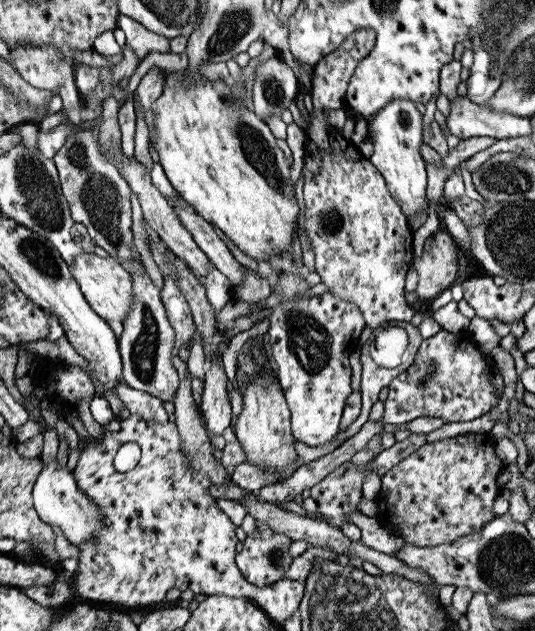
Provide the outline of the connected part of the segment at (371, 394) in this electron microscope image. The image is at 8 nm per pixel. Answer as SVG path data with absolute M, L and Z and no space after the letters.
M384 321L382 325L378 325L378 327L374 329L372 335L368 333L368 335L364 335L364 339L360 341L360 363L362 363L360 395L362 395L362 411L360 411L358 419L356 419L348 429L340 431L340 433L334 437L334 441L338 443L338 447L340 447L344 441L348 441L350 437L354 437L354 435L360 431L360 427L368 421L370 409L372 409L372 405L378 401L380 389L382 389L382 387L388 387L398 375L402 375L408 367L412 367L414 357L416 357L420 345L422 345L422 341L424 341L424 339L420 337L418 327L410 325L410 327L406 329L406 333L408 333L408 347L406 347L406 351L404 351L402 357L400 357L402 363L400 363L398 367L394 367L394 369L382 367L382 365L378 365L378 363L372 359L372 355L370 355L368 349L370 349L370 341L372 341L380 331L384 331L384 329L388 329L388 327L390 327L390 323Z

